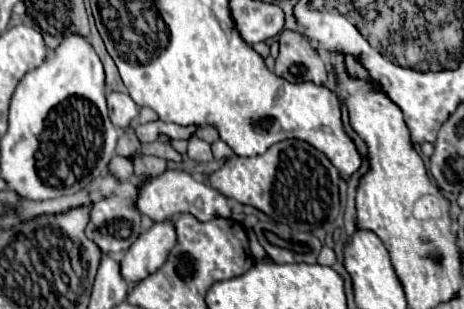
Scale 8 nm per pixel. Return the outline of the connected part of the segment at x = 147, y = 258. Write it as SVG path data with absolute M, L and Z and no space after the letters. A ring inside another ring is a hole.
M171 220L155 222L143 232L121 260L121 274L127 282L139 282L159 270L175 246L175 226Z

